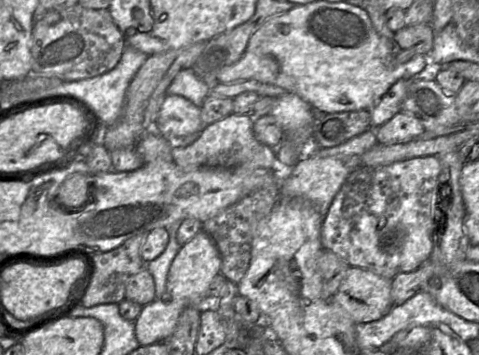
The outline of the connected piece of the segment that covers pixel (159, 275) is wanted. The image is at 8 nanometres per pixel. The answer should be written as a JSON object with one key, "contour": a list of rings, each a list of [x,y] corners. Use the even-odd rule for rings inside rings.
{"contour":[[[181,222],[166,227],[169,234],[169,242],[165,250],[155,259],[146,263],[146,268],[154,278],[155,298],[161,299],[166,292],[167,277],[169,268],[176,254],[181,248],[178,243],[176,234]]]}

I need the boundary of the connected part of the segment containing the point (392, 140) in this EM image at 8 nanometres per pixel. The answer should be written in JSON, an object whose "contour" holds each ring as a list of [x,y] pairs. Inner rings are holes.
{"contour":[[[400,111],[375,129],[375,135],[379,143],[395,144],[413,139],[424,131],[425,128],[417,117]]]}

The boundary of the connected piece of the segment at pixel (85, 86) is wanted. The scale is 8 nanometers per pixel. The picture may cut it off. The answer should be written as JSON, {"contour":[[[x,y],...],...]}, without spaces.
{"contour":[[[126,45],[120,61],[109,72],[77,81],[63,81],[55,87],[45,89],[45,93],[47,93],[47,96],[58,94],[74,97],[96,118],[98,126],[102,126],[105,129],[108,126],[112,126],[120,118],[127,88],[148,57],[146,53]]]}

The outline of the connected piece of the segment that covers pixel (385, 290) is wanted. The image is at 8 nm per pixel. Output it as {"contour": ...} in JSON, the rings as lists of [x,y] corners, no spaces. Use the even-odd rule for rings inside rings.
{"contour":[[[349,267],[330,301],[342,308],[355,324],[379,320],[394,306],[391,280],[367,269]]]}

